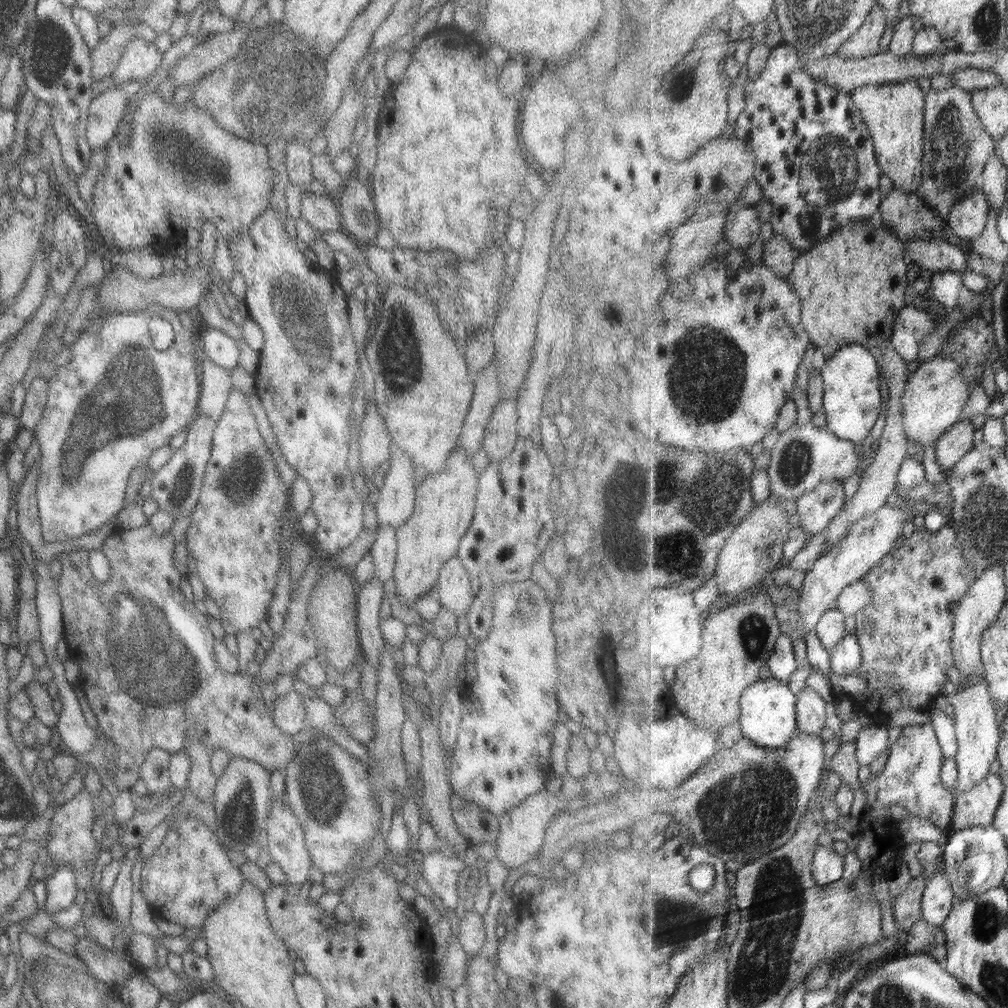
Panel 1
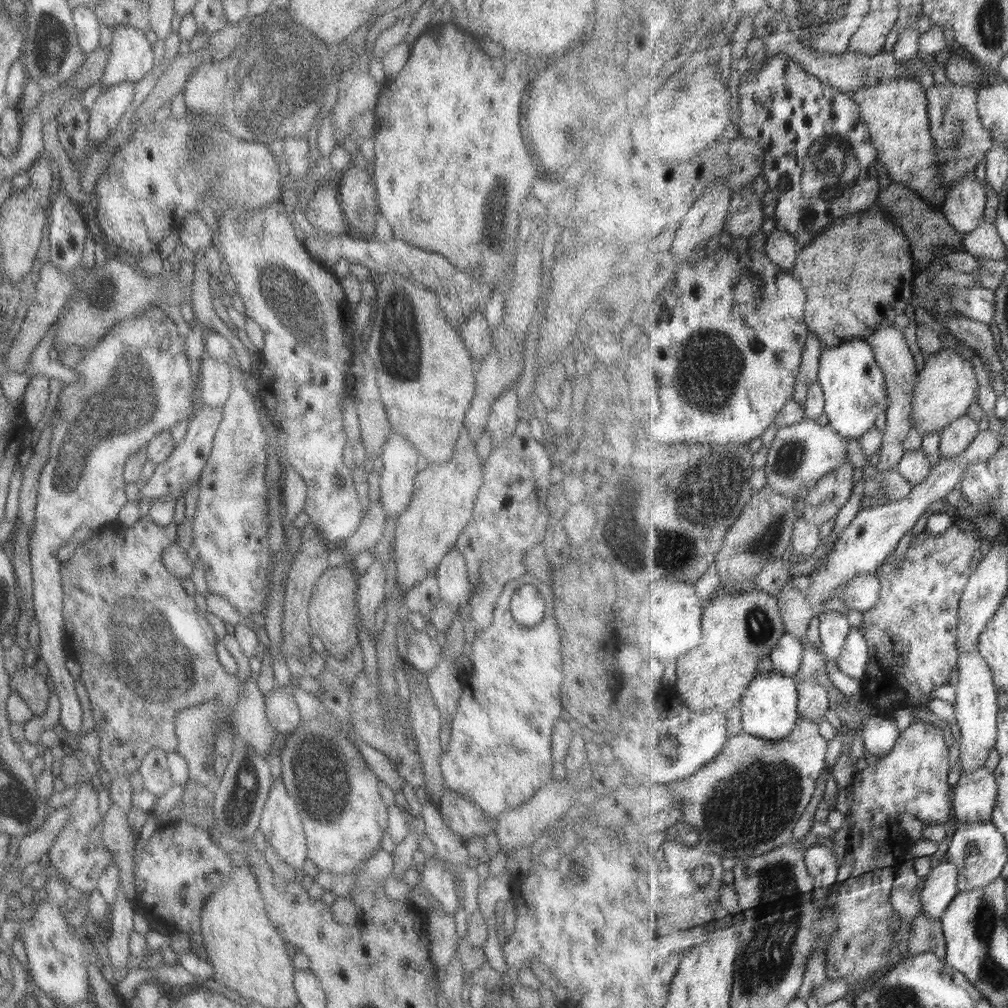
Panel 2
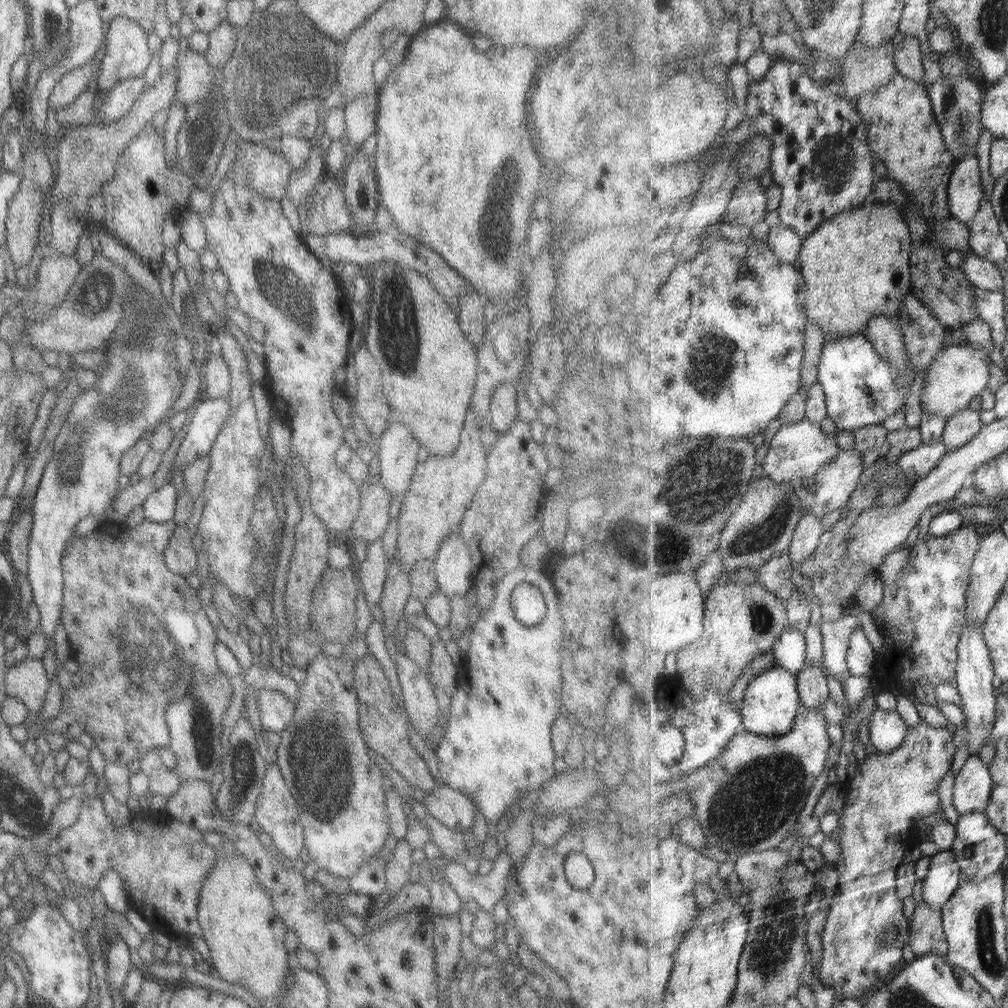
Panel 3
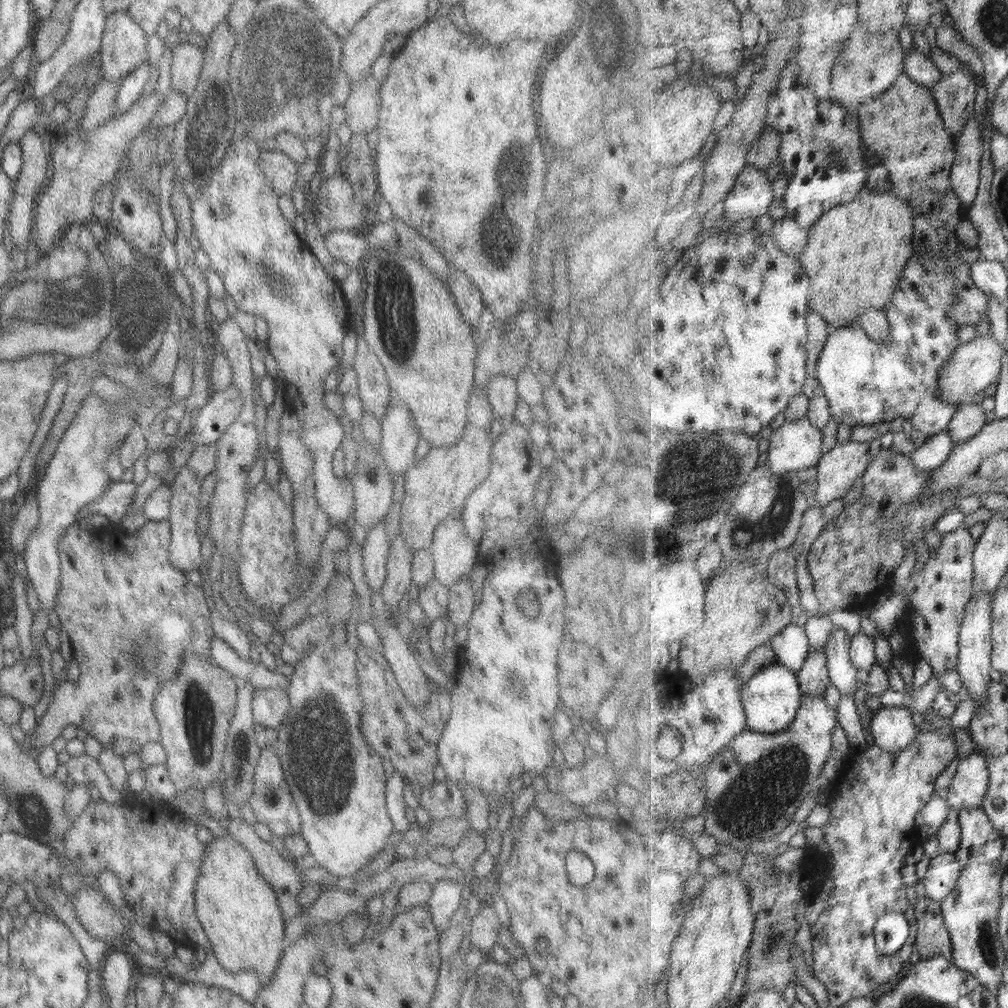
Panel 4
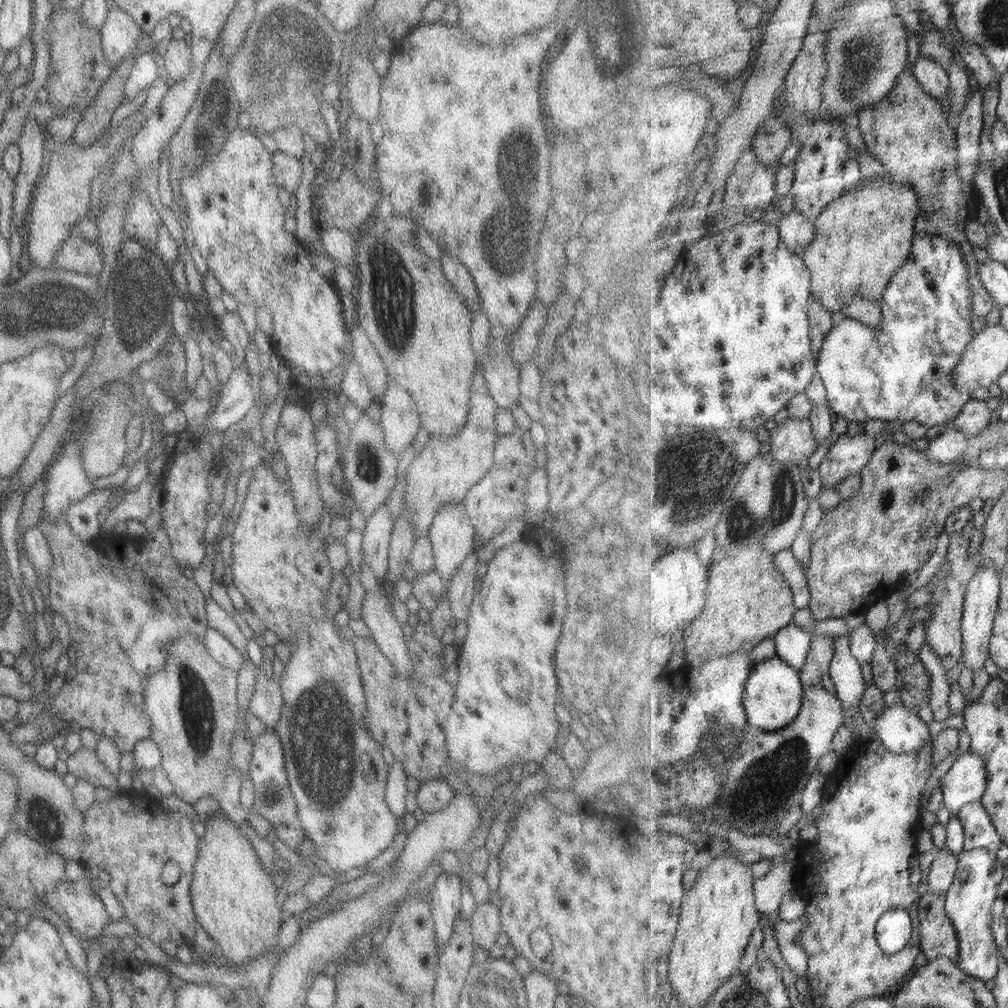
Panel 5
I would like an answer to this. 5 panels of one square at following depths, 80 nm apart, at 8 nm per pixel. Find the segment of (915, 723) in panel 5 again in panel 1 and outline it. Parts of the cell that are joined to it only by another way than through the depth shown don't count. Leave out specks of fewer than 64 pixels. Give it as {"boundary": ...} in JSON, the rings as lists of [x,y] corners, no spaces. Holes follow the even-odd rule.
{"boundary":[[[864,725],[854,737],[857,745],[855,756],[861,766],[871,764],[879,754],[889,752],[889,727],[886,725]]]}

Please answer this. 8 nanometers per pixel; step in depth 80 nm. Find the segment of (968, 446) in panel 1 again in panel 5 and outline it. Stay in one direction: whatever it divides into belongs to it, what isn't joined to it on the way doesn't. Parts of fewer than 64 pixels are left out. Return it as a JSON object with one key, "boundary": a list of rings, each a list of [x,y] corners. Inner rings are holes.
{"boundary":[[[970,400],[968,404],[962,408],[953,423],[957,430],[960,430],[969,438],[980,435],[991,424],[991,418],[995,415],[995,411],[987,408],[987,402],[981,400]]]}

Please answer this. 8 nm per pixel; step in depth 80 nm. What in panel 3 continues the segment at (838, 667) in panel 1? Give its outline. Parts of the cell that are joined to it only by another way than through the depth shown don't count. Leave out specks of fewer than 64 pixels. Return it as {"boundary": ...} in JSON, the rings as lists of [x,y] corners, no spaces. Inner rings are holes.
{"boundary":[[[855,629],[850,638],[847,657],[848,672],[854,677],[854,680],[869,679],[878,658],[879,655],[873,650],[867,634],[862,629]]]}

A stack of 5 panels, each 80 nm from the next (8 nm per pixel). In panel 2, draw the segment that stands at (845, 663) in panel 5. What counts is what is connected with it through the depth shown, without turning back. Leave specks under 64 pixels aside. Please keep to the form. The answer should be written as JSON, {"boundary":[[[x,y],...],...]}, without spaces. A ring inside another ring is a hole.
{"boundary":[[[827,611],[819,613],[819,617],[822,649],[827,658],[838,668],[838,658],[853,627],[849,625],[843,612]]]}

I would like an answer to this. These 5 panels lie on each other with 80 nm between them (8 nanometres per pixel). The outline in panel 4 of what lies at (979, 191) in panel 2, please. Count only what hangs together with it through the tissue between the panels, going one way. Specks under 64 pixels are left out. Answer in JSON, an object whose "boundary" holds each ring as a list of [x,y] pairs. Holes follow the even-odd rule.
{"boundary":[[[972,114],[956,142],[956,159],[951,169],[951,182],[965,214],[972,209],[980,187],[983,143],[977,118]]]}

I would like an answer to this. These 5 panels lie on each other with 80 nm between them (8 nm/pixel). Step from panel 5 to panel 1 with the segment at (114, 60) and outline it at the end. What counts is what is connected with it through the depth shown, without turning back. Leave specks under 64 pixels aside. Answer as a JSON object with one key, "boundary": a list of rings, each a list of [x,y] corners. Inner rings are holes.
{"boundary":[[[132,38],[126,42],[117,61],[115,68],[109,77],[114,84],[122,82],[139,82],[147,80],[153,74],[161,62],[160,52],[153,43],[145,42],[140,38]]]}

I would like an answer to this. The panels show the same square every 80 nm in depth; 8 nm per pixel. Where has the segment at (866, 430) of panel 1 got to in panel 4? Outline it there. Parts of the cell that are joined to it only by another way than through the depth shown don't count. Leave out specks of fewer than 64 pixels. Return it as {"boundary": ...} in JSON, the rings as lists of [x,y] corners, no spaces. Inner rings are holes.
{"boundary":[[[926,252],[910,258],[901,278],[894,297],[885,308],[891,326],[891,337],[887,341],[875,341],[861,324],[849,324],[841,329],[833,330],[825,349],[819,358],[816,376],[824,389],[830,404],[832,418],[836,422],[843,422],[851,428],[857,425],[874,425],[879,422],[889,422],[894,418],[911,420],[912,426],[923,431],[930,438],[939,434],[950,425],[957,405],[949,405],[939,397],[939,373],[949,366],[951,356],[959,350],[961,342],[957,338],[959,323],[951,322],[948,314],[956,301],[954,290],[954,267],[950,266],[949,258],[942,252]]]}

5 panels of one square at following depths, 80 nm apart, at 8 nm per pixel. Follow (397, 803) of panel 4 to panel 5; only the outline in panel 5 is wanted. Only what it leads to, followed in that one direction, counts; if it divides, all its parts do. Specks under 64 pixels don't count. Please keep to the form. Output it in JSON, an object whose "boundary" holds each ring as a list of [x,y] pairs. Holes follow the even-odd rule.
{"boundary":[[[393,761],[386,769],[386,781],[384,784],[384,800],[387,803],[387,809],[395,817],[395,821],[401,821],[405,815],[404,799],[408,794],[405,789],[406,774],[398,762]]]}

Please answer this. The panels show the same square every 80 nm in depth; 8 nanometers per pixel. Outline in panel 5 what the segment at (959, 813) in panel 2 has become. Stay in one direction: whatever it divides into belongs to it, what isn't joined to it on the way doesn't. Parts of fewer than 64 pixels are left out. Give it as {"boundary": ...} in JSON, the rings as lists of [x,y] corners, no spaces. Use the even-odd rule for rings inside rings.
{"boundary":[[[977,753],[962,754],[940,781],[946,809],[958,816],[963,806],[983,799],[988,785],[985,759]]]}

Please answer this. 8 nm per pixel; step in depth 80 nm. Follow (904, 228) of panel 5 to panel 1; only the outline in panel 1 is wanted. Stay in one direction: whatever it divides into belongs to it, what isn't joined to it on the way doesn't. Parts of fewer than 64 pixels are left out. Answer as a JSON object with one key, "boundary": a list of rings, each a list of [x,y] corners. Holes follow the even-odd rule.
{"boundary":[[[868,218],[852,220],[797,257],[786,279],[801,297],[801,324],[817,347],[820,362],[853,344],[875,351],[892,336],[899,313],[907,306],[904,244],[891,228],[877,227]]]}

